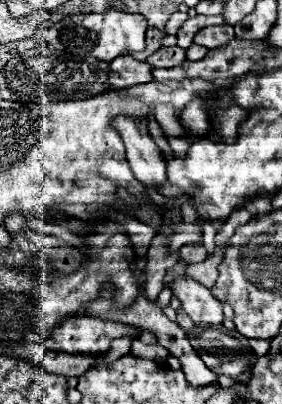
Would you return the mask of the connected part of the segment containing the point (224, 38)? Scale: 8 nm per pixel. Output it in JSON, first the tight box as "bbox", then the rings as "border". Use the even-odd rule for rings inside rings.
{"bbox":[195,24,235,48],"border":[[[223,24],[223,26],[209,26],[197,32],[195,44],[201,44],[205,48],[221,48],[223,44],[229,44],[235,38],[233,26]]]}

